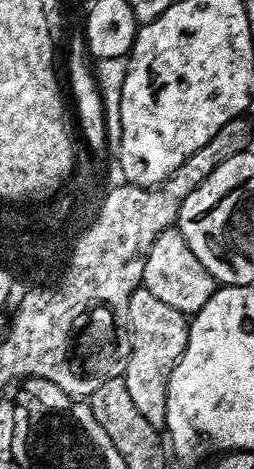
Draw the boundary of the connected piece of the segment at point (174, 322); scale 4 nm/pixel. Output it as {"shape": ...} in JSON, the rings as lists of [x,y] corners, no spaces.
{"shape":[[[142,285],[129,296],[126,311],[131,351],[122,380],[125,388],[129,388],[129,396],[134,406],[141,411],[141,416],[145,416],[145,420],[149,420],[155,430],[162,431],[167,425],[165,396],[169,376],[181,352],[185,350],[189,318],[188,315],[177,312],[177,308],[169,308],[169,304],[157,300],[157,296],[153,296],[153,292]]]}

